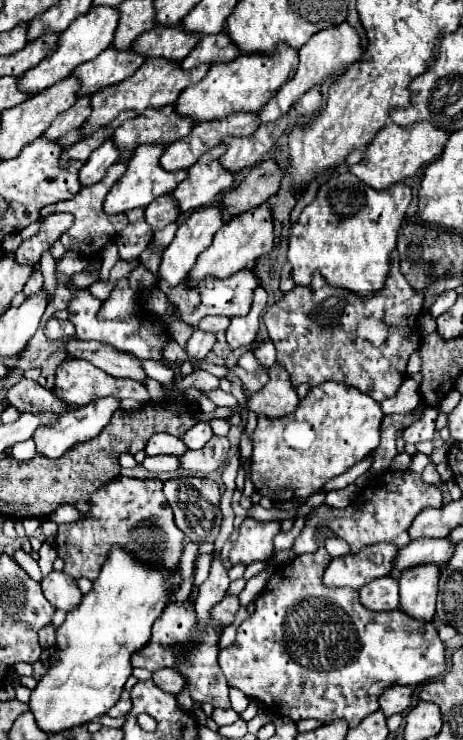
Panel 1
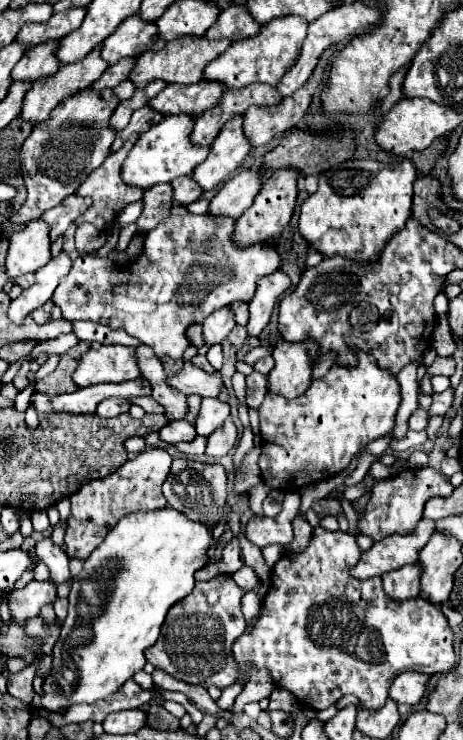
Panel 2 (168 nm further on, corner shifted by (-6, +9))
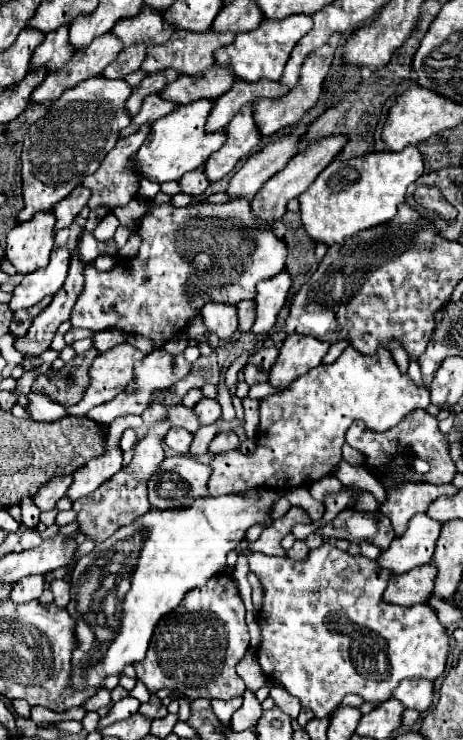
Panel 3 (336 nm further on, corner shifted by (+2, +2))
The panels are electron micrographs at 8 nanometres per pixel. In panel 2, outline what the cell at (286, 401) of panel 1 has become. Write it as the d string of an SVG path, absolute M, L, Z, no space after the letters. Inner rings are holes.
M281 342L273 348L271 356L275 358L275 366L269 372L269 392L281 394L285 398L297 398L301 396L309 384L311 384L311 356L315 354L317 344L315 342Z

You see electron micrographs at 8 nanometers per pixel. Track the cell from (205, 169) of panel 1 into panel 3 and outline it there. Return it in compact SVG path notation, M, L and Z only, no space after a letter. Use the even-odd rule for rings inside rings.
M247 103L247 107L241 107L235 119L227 125L227 135L229 137L225 145L215 151L205 163L205 173L209 181L219 181L221 177L225 177L243 157L247 157L259 145L261 135L255 127L251 103Z

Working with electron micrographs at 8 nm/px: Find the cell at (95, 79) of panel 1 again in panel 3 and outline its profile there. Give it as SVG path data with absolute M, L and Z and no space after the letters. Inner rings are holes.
M143 7L139 15L121 19L113 27L113 33L125 43L125 47L137 45L137 43L163 45L173 35L173 31L175 27L165 23L163 13L151 11L151 7Z

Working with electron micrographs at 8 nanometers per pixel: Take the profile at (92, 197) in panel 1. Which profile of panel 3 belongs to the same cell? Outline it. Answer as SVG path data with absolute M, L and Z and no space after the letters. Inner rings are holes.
M143 125L143 127L139 127L137 133L133 133L133 135L129 135L129 137L121 137L121 139L117 141L117 145L105 155L105 159L103 159L101 165L99 165L99 169L83 179L83 185L85 185L87 189L91 189L89 209L101 207L101 205L109 205L111 209L115 209L117 205L127 205L127 203L133 199L133 195L135 195L135 191L137 191L139 177L137 177L135 173L129 173L127 167L125 167L125 163L127 163L127 161L139 151L139 147L145 143L145 139L147 139L147 135L149 135L149 129L151 129L151 125Z

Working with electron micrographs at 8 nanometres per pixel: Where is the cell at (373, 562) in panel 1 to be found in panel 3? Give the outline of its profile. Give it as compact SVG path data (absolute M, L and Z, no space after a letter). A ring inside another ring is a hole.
M427 513L415 515L409 521L407 531L401 537L395 537L391 547L379 555L379 565L401 575L413 567L429 563L441 527L443 523L431 519Z

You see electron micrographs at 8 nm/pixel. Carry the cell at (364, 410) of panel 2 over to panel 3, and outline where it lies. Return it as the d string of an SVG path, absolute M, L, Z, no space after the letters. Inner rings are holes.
M347 347L343 355L331 365L319 365L295 379L291 389L271 395L261 401L261 423L259 423L259 439L257 449L251 455L243 455L241 451L229 451L223 455L213 455L211 459L211 481L207 483L209 495L219 497L221 493L243 493L253 487L269 487L269 489L293 489L301 483L317 481L325 475L335 473L335 467L341 461L341 447L345 443L345 433L353 421L363 421L371 431L387 431L395 427L407 413L413 409L427 409L431 403L431 393L425 387L415 385L409 375L401 373L397 363L391 357L387 347L379 347L373 357L365 357L353 347Z

